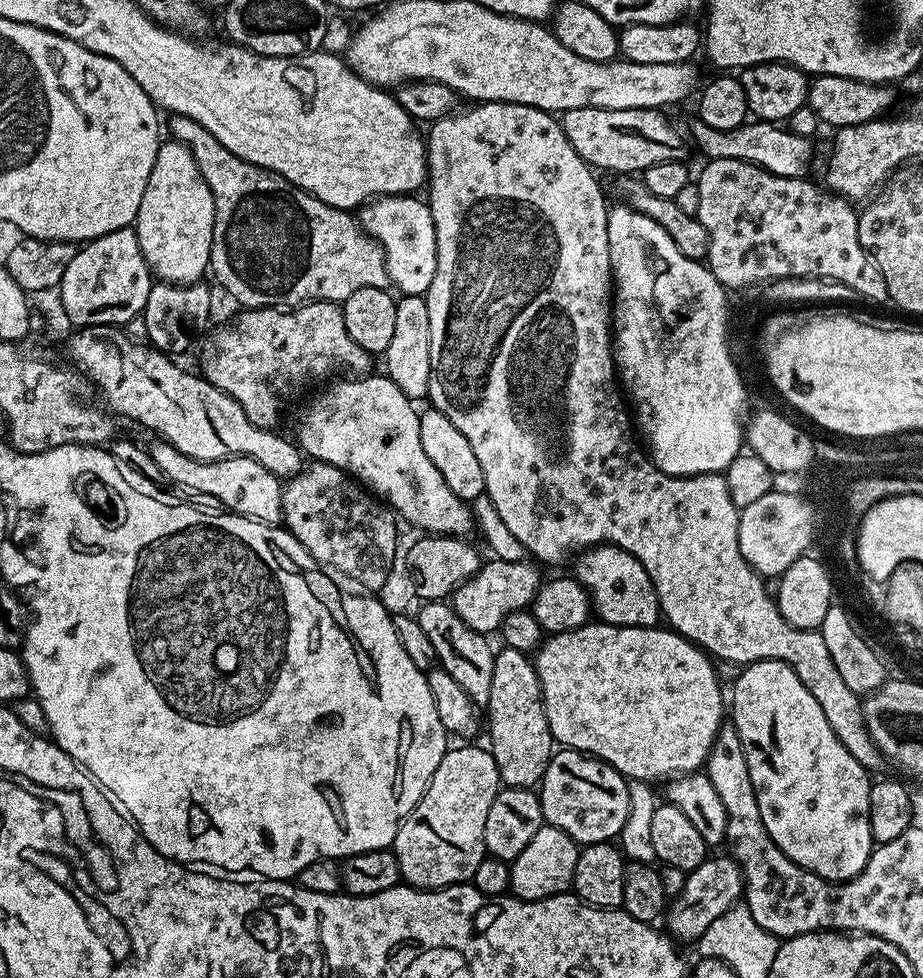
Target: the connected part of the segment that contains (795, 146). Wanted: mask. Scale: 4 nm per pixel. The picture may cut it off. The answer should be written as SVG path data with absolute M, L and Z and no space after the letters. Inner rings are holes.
M756 120L745 122L734 130L714 130L714 126L693 123L691 143L700 147L700 152L708 160L741 160L758 166L782 178L800 178L805 175L808 163L812 160L813 141L807 136L789 132L787 127L776 122Z

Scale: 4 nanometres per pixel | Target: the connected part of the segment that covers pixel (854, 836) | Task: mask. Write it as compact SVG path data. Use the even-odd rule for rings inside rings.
M760 660L747 665L734 683L732 696L730 692L730 724L742 742L742 754L746 754L746 766L750 770L750 782L754 782L758 814L762 814L766 834L774 838L786 858L822 879L839 882L854 878L872 857L874 847L868 817L873 785L868 780L869 769L862 767L858 758L838 742L834 730L830 730L830 722L826 722L826 714L822 714L822 706L818 706L814 694L806 690L789 664Z

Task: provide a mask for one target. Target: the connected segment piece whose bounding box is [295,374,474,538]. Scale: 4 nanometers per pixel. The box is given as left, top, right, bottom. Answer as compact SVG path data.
M386 374L372 375L329 383L325 392L318 393L305 406L295 436L303 455L347 472L387 504L401 521L409 520L414 527L421 528L421 533L467 537L467 532L474 528L471 507L442 482L442 474L426 458L418 434L417 405Z

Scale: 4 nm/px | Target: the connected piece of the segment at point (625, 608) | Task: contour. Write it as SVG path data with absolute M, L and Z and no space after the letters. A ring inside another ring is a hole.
M602 544L581 551L575 560L576 581L587 592L593 613L603 623L635 628L654 628L661 623L662 613L654 582L650 582L650 574L646 574L638 558L626 550L615 548L613 544Z

